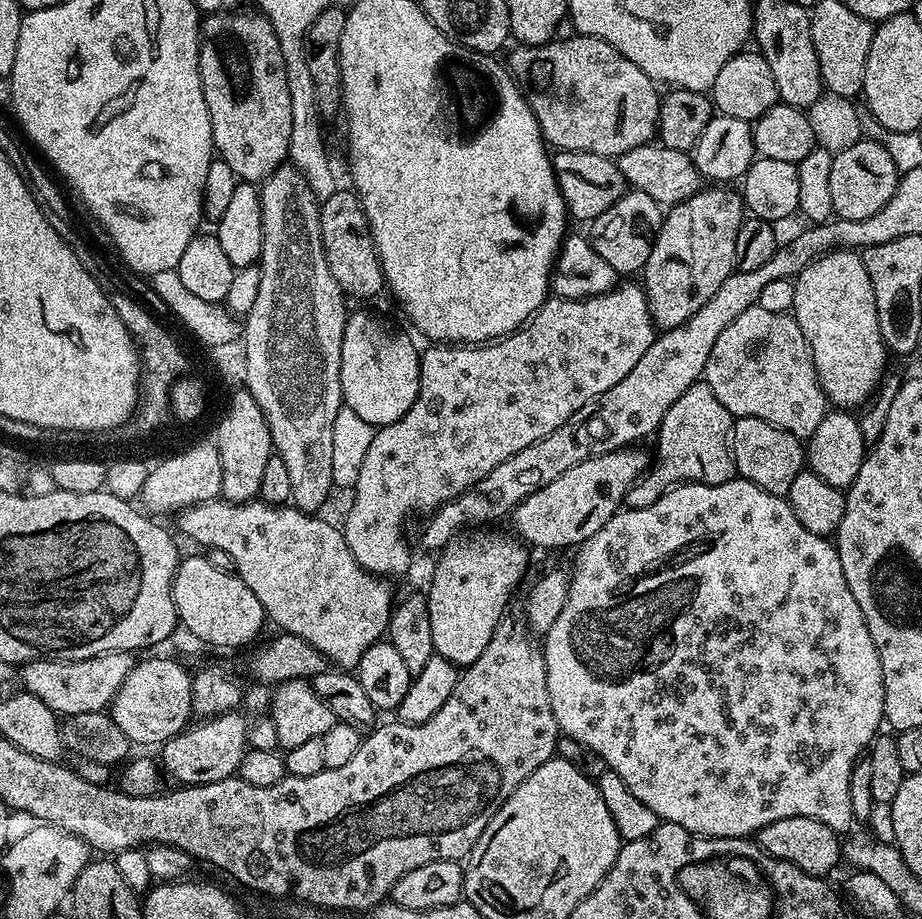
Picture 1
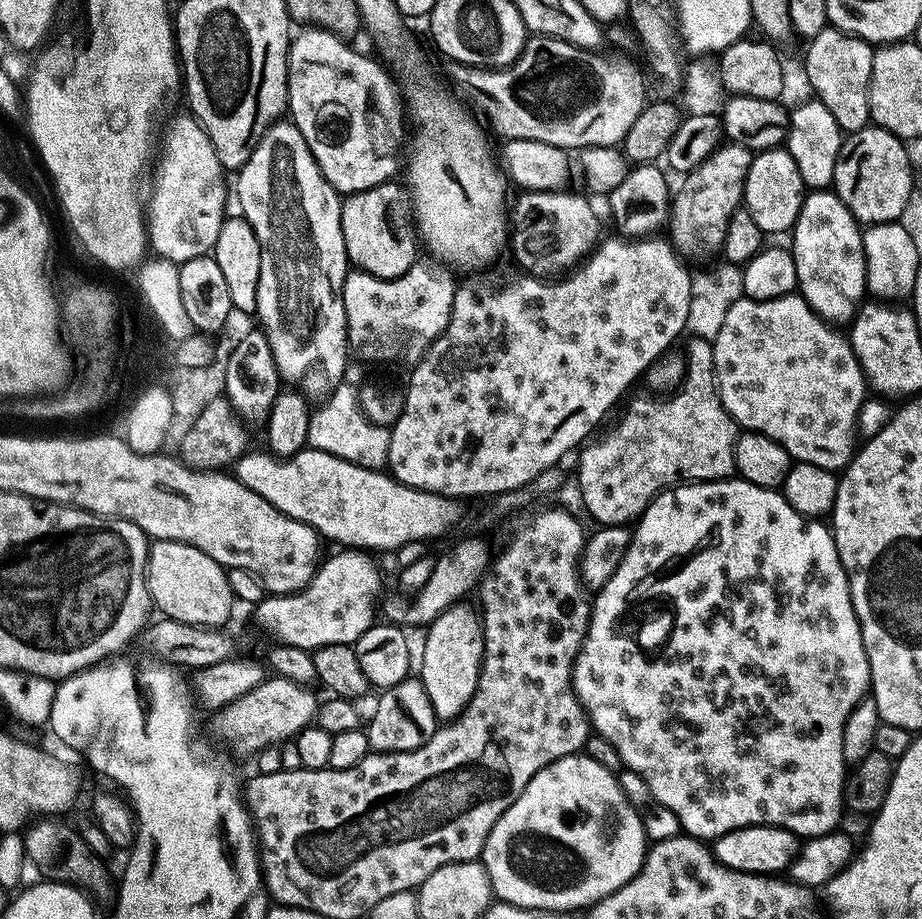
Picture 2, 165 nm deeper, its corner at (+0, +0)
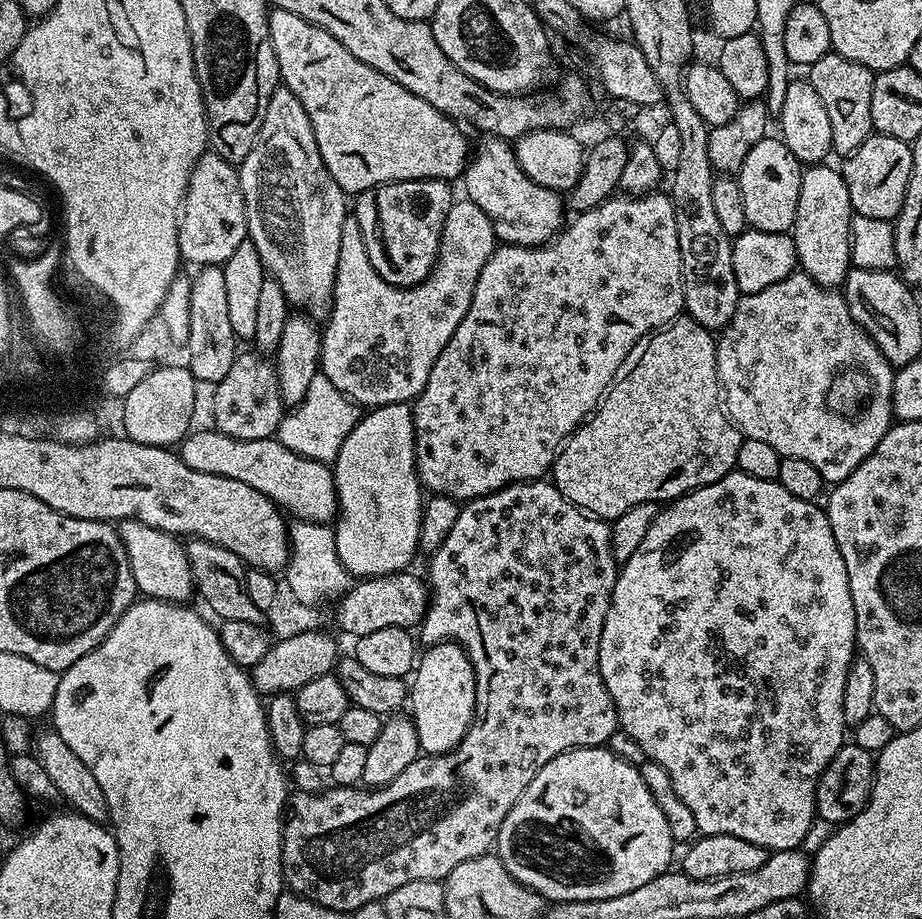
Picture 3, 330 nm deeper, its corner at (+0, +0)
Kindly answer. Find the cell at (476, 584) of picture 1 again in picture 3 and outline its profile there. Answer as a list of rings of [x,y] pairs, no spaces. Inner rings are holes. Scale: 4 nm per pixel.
[[[441,642],[431,645],[428,653],[419,657],[410,680],[410,719],[414,722],[421,753],[430,756],[441,756],[452,752],[462,742],[476,715],[476,675],[470,658],[463,648],[455,642]]]

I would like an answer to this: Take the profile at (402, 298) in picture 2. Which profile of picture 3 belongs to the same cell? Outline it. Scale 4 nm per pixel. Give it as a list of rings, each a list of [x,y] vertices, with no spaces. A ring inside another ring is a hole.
[[[466,198],[457,199],[452,203],[448,211],[448,220],[444,224],[444,233],[440,239],[440,257],[436,260],[432,273],[421,284],[415,284],[412,288],[395,288],[393,284],[387,284],[382,279],[378,274],[378,270],[374,270],[374,266],[366,254],[366,246],[362,242],[362,230],[358,226],[356,219],[349,218],[345,220],[342,226],[342,246],[338,246],[338,266],[336,267],[336,281],[332,291],[332,303],[326,316],[328,325],[323,325],[322,339],[320,341],[322,374],[326,378],[330,378],[330,382],[334,382],[334,386],[338,386],[338,390],[342,390],[342,394],[346,394],[351,398],[353,404],[357,406],[365,404],[363,407],[368,410],[381,408],[387,404],[408,404],[415,401],[430,378],[430,370],[434,370],[434,362],[438,362],[438,354],[442,354],[442,350],[446,350],[446,342],[450,342],[454,330],[458,330],[458,322],[462,322],[462,318],[466,318],[466,310],[470,310],[470,300],[474,298],[474,288],[478,286],[478,276],[482,274],[482,266],[486,266],[490,254],[494,254],[497,246],[496,230],[490,222],[490,218],[486,216],[485,211]]]

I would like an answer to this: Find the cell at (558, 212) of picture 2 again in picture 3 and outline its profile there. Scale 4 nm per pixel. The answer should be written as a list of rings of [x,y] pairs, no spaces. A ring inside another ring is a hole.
[[[487,134],[479,137],[481,140],[474,144],[474,151],[471,153],[468,166],[462,173],[464,180],[463,195],[470,202],[474,202],[485,211],[486,216],[496,230],[497,241],[506,244],[521,244],[527,248],[538,248],[553,240],[560,235],[565,227],[564,208],[566,212],[566,200],[563,195],[546,186],[538,186],[526,176],[516,161],[516,153],[513,145],[509,141],[502,139],[501,136],[490,136]]]

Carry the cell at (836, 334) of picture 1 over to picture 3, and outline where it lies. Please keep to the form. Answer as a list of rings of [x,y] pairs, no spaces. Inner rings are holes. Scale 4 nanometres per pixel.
[[[821,162],[805,167],[802,172],[802,186],[798,190],[798,214],[794,214],[794,226],[791,230],[792,241],[796,247],[796,262],[805,274],[814,278],[823,288],[839,289],[848,277],[852,263],[852,203],[846,190],[846,182],[839,171],[827,168]]]

